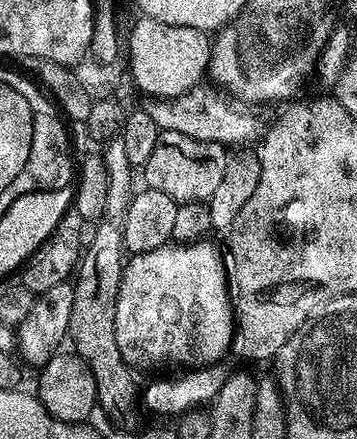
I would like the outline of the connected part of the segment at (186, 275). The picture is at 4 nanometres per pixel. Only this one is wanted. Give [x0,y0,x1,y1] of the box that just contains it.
[114,240,234,372]

